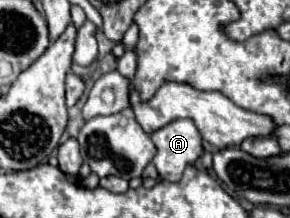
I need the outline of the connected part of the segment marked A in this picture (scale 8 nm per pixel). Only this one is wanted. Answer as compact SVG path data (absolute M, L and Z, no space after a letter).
M178 119L152 133L158 149L152 159L158 175L166 181L180 181L184 169L202 155L202 137L196 125L188 119Z

